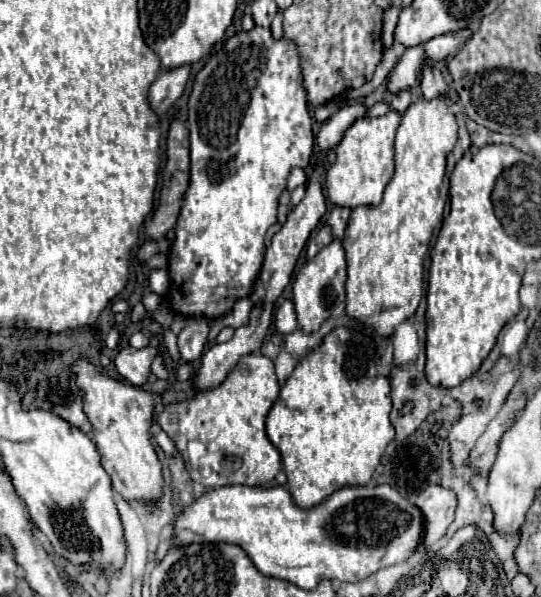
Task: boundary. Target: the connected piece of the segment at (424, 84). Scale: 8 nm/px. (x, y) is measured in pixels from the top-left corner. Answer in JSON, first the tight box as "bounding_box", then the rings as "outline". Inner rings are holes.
{"bounding_box":[420,65,448,99],"outline":[[[424,65],[420,71],[420,89],[424,99],[434,99],[440,93],[446,93],[448,85],[440,73],[438,67],[434,65]]]}

